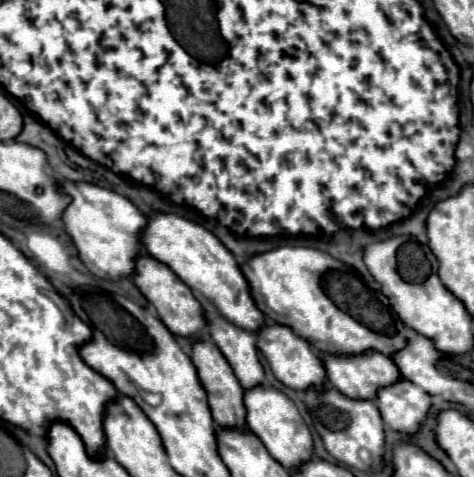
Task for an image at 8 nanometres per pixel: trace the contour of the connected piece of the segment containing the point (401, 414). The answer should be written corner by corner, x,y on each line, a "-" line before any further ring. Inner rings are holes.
402,379
390,387
380,389
376,405
386,425
390,425
394,431
412,435
426,421
432,399
414,383

